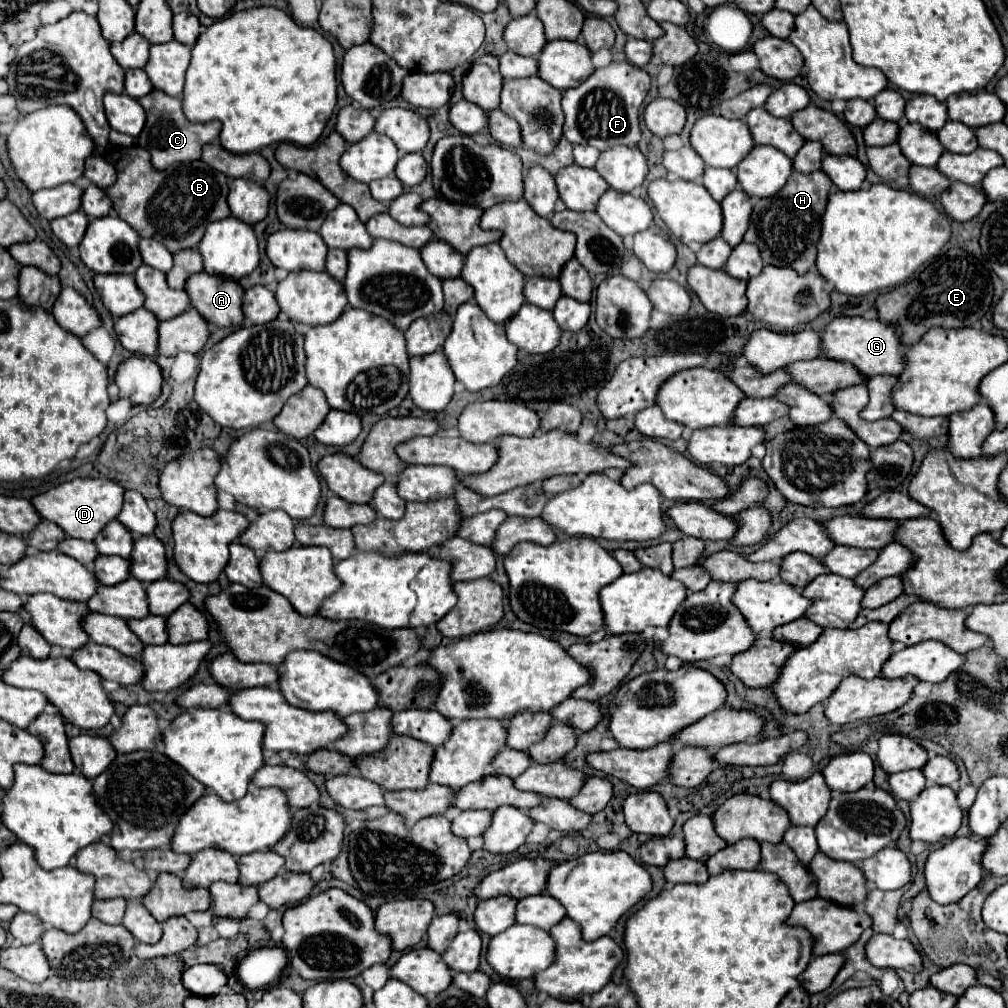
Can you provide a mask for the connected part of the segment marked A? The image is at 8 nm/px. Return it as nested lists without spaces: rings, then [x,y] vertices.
[[[202,271],[186,281],[186,291],[192,299],[192,307],[198,309],[208,323],[218,327],[242,325],[244,289],[234,279],[222,279],[222,275]]]

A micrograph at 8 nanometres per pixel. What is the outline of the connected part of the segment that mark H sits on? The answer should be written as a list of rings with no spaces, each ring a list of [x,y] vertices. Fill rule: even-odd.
[[[794,171],[794,175],[790,175],[790,183],[786,183],[778,195],[754,199],[754,211],[746,231],[746,241],[758,245],[764,263],[776,267],[792,267],[798,271],[798,275],[804,275],[810,267],[814,267],[816,245],[822,231],[822,215],[826,211],[832,187],[834,185],[824,171],[814,171],[810,175]]]

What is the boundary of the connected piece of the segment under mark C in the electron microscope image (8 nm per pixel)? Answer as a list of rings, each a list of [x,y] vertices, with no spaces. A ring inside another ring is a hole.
[[[152,91],[150,95],[144,95],[140,99],[144,111],[146,111],[146,127],[142,129],[138,137],[138,145],[146,147],[152,155],[152,163],[156,169],[166,169],[172,163],[182,161],[194,161],[202,155],[202,147],[206,143],[214,143],[220,135],[222,123],[220,121],[208,121],[208,123],[192,123],[186,119],[182,111],[182,99],[170,97],[162,91]]]

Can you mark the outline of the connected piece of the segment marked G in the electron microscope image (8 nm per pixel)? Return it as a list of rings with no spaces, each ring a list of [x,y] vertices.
[[[836,317],[822,331],[820,357],[850,363],[866,379],[874,375],[898,375],[898,371],[902,371],[902,353],[898,339],[900,331],[892,323],[882,323],[878,319],[866,321],[862,317]]]

